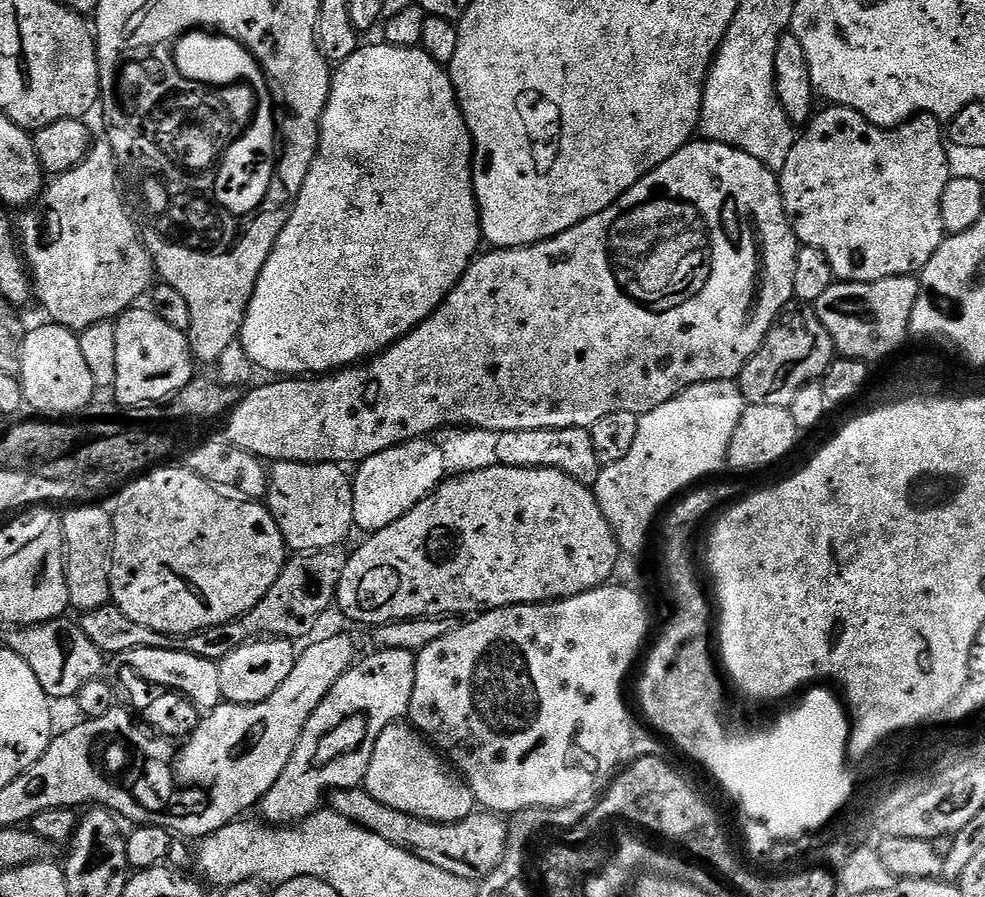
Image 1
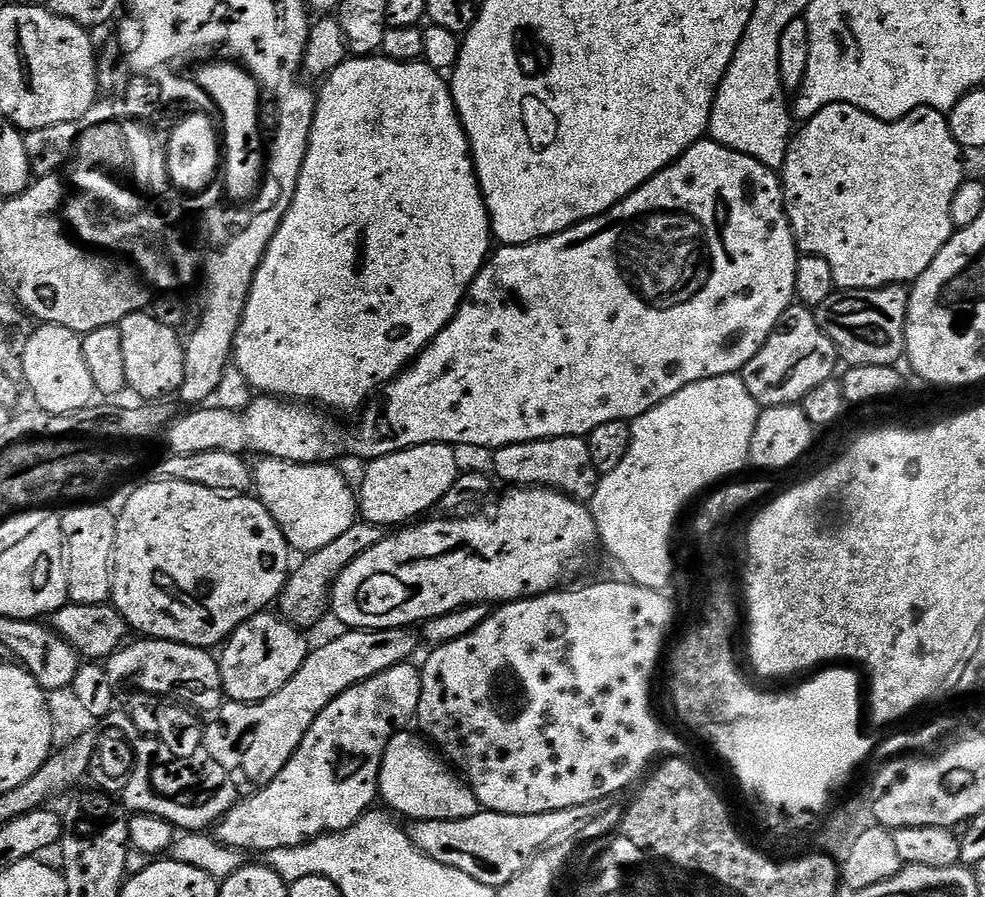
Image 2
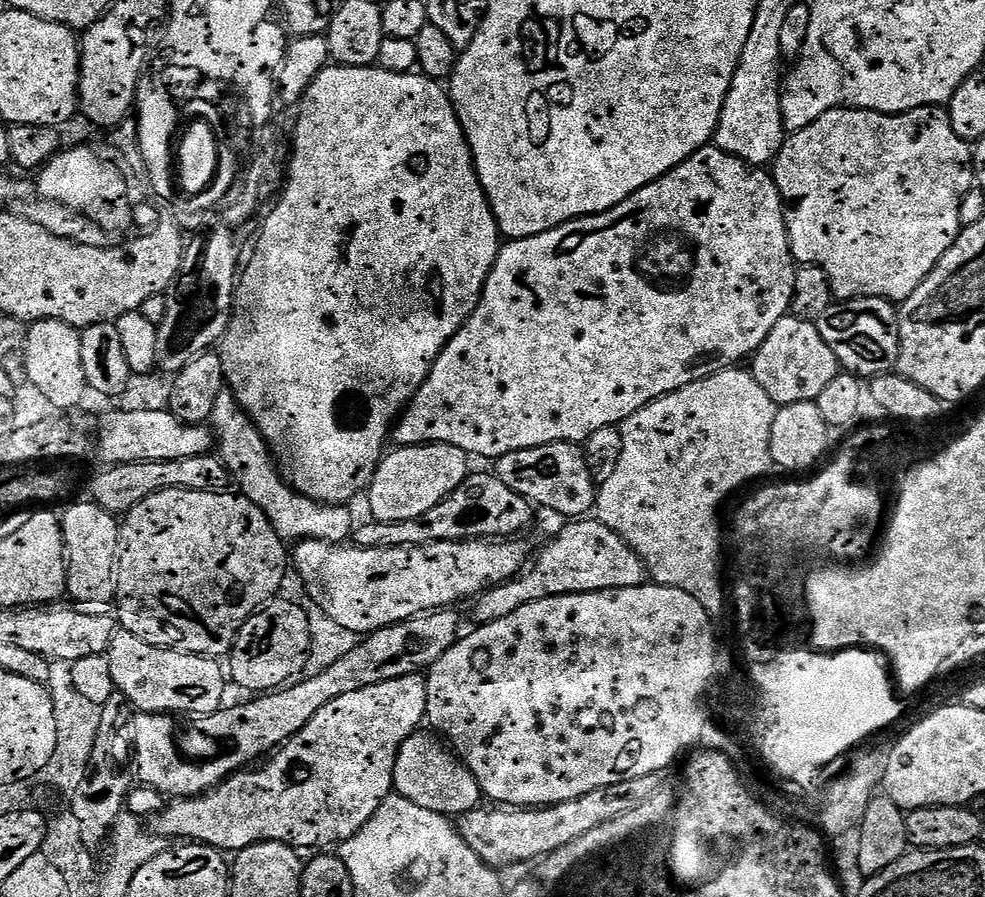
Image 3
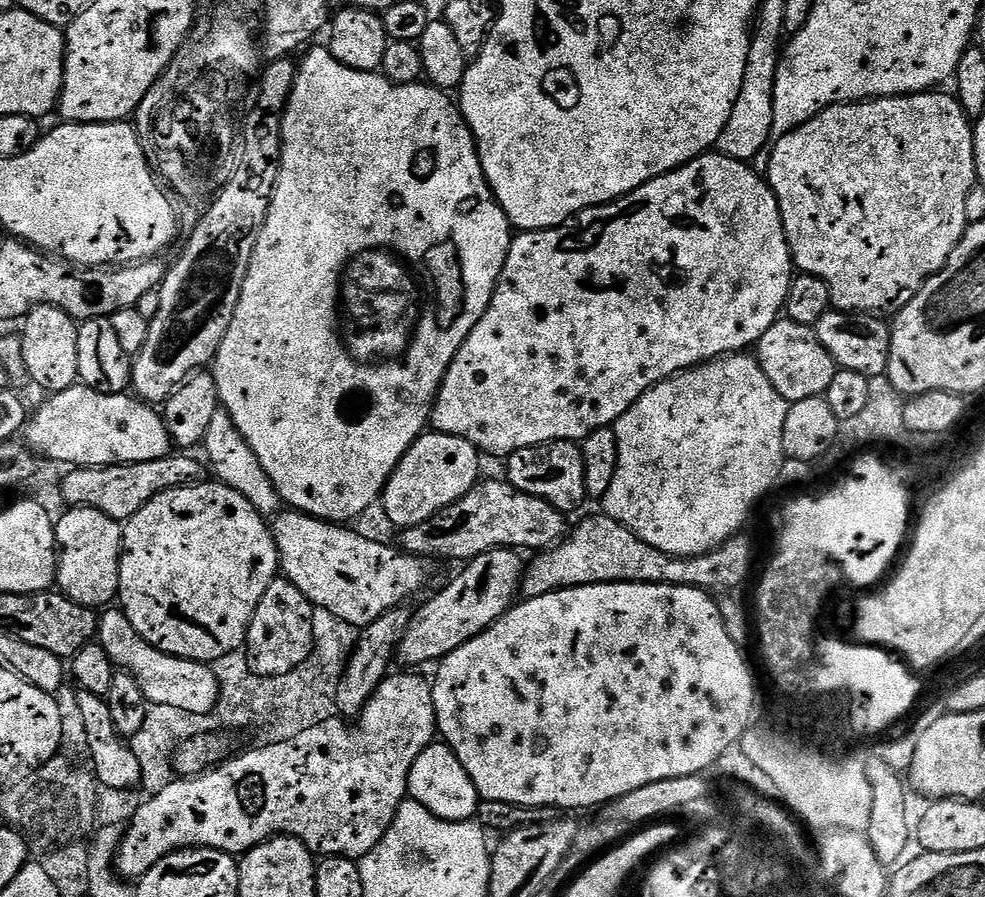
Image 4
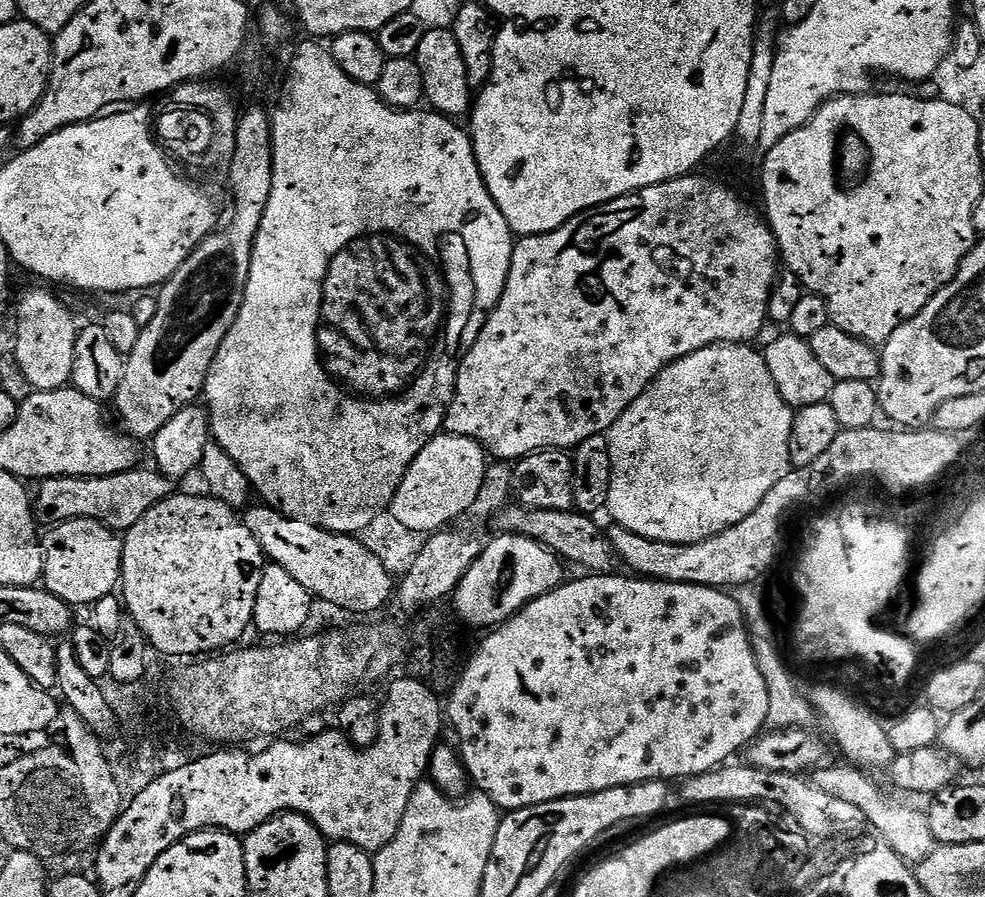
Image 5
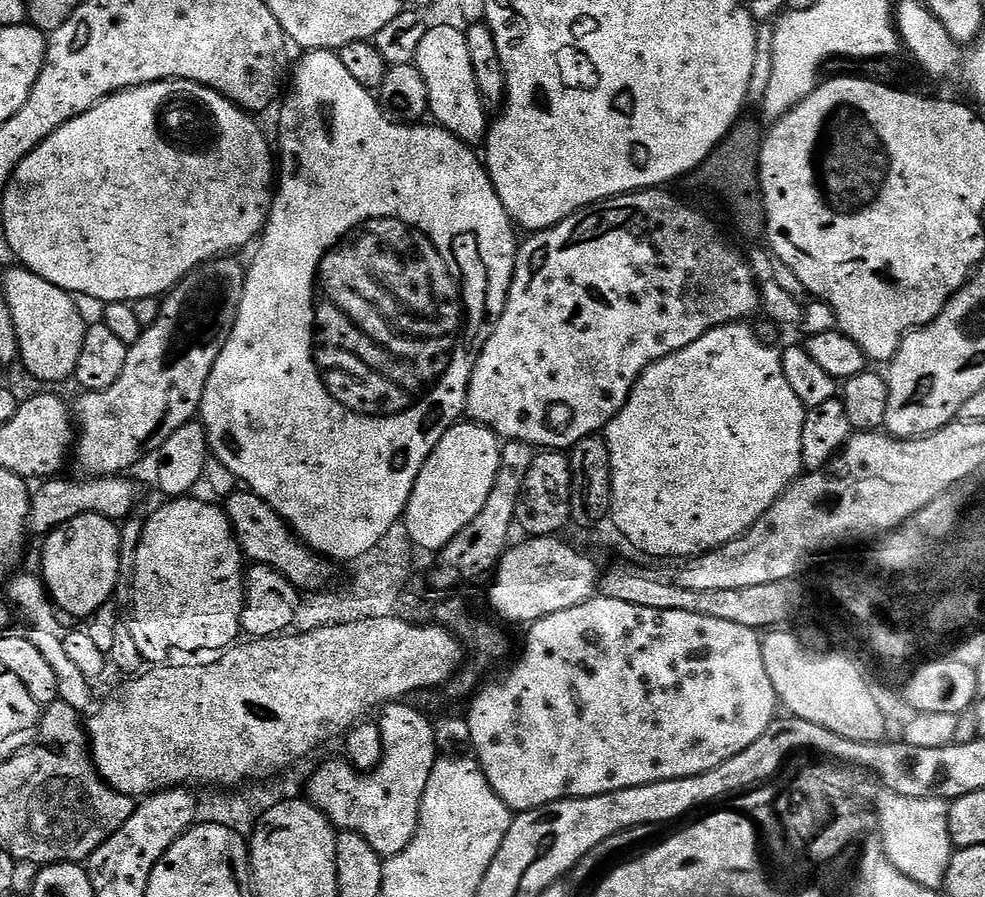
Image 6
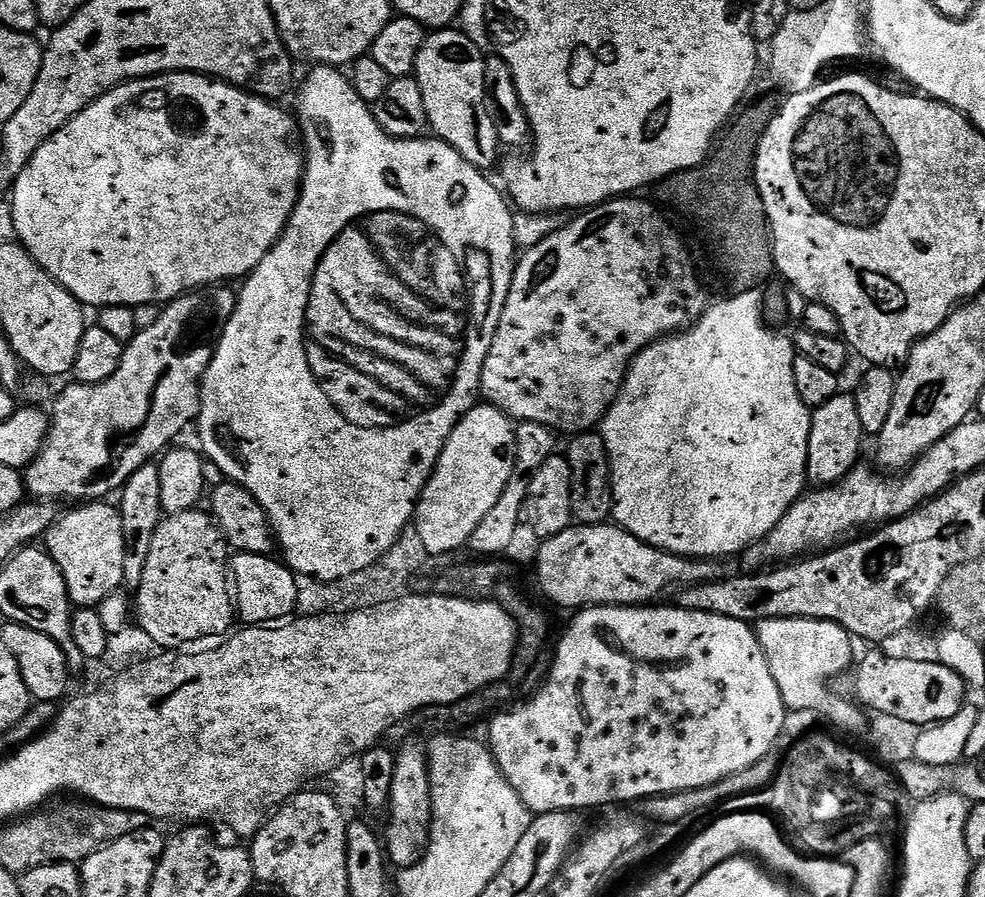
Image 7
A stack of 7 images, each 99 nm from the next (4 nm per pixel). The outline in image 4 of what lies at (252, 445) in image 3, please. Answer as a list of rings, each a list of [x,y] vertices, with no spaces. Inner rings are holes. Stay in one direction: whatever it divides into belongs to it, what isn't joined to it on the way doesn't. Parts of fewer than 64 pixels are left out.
[[[221,410],[214,414],[210,426],[206,426],[202,451],[208,455],[208,464],[216,475],[213,477],[230,490],[238,490],[238,494],[242,494],[242,498],[246,498],[246,502],[250,502],[250,506],[254,506],[261,516],[272,518],[281,511],[282,501],[274,490],[274,482],[266,478],[266,470],[262,470],[258,458],[254,458],[254,450],[250,450],[228,412]]]

